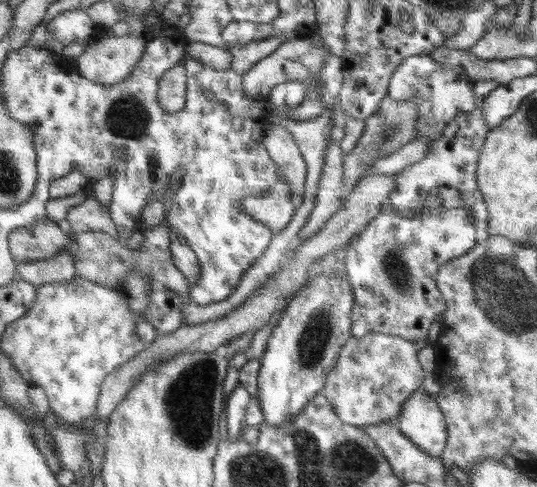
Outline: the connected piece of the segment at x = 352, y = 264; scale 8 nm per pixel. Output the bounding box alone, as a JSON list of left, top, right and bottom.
[345,204,475,342]

